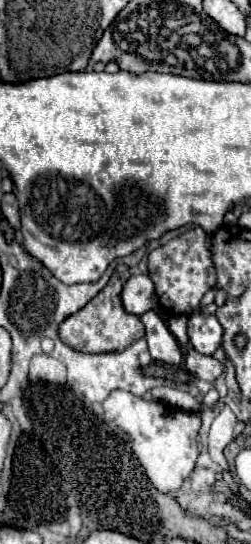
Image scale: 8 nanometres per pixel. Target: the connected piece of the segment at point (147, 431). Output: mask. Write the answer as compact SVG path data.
M120 389L111 392L103 402L103 409L105 416L113 419L131 437L133 453L143 465L149 481L161 493L177 493L181 485L189 479L197 463L197 455L199 455L197 433L201 427L201 415L185 413L175 407L165 407L161 411L159 401L145 401Z

